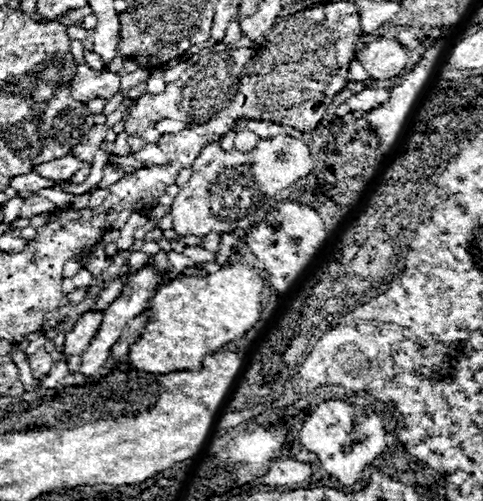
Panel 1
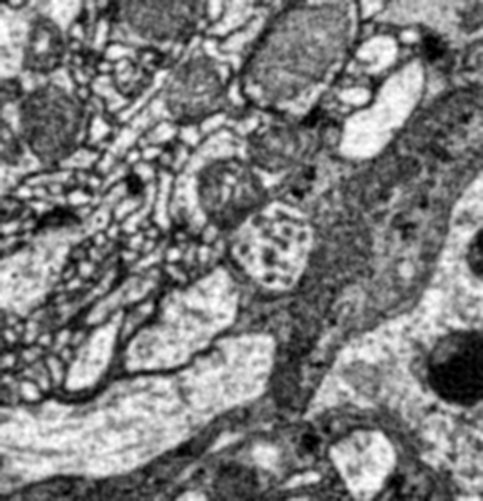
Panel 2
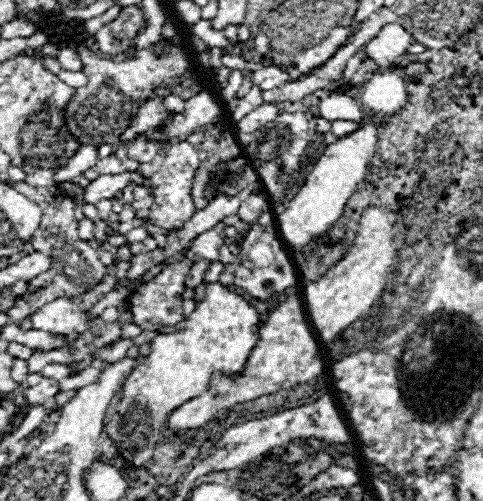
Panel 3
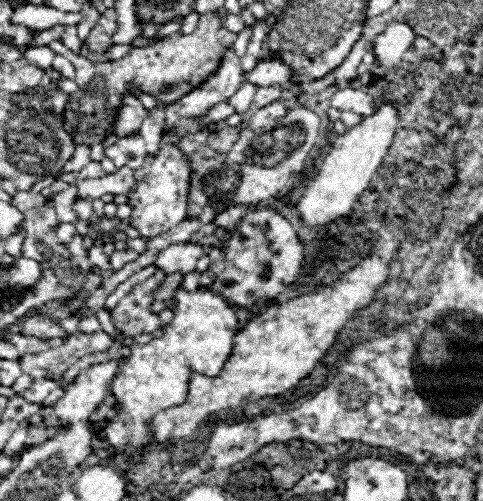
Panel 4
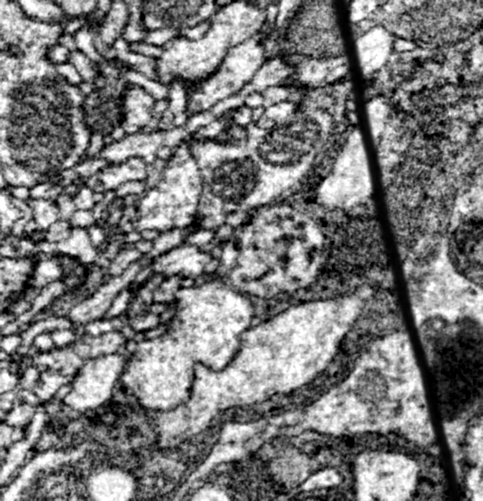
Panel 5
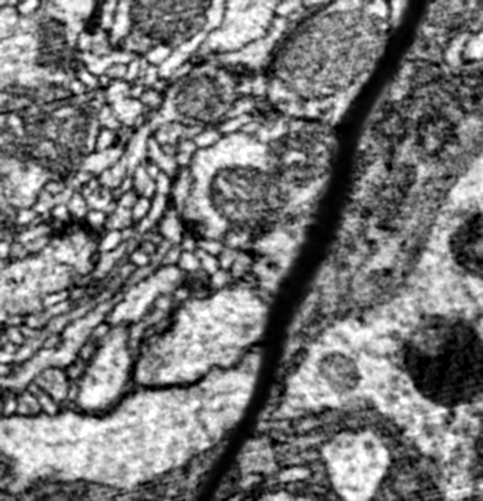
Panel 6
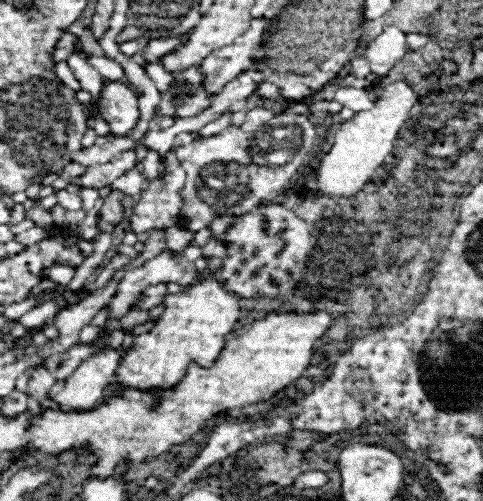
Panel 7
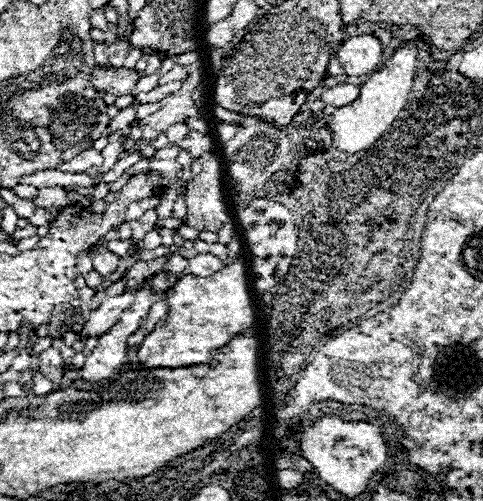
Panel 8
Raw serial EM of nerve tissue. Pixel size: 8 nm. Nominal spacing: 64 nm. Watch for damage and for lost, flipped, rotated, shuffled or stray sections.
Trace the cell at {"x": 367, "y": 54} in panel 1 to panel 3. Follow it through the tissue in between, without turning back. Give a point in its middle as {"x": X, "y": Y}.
{"x": 393, "y": 41}

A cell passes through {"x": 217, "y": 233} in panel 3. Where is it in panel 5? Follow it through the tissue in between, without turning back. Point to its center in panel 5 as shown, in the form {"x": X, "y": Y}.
{"x": 182, "y": 261}

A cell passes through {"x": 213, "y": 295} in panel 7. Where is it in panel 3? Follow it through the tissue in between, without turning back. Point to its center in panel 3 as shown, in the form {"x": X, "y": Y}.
{"x": 222, "y": 333}

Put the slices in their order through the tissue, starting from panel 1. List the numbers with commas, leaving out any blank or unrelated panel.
1, 8, 2, 6, 7, 5, 4, 3

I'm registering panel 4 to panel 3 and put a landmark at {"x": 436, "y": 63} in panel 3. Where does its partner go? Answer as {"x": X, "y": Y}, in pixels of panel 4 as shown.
{"x": 445, "y": 59}

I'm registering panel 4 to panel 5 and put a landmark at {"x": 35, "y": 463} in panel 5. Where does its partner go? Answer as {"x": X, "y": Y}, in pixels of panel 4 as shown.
{"x": 25, "y": 465}

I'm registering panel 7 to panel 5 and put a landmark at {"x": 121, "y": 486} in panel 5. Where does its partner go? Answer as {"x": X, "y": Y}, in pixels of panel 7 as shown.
{"x": 111, "y": 488}

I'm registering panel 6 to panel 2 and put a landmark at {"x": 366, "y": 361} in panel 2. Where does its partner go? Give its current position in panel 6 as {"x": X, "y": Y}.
{"x": 341, "y": 350}

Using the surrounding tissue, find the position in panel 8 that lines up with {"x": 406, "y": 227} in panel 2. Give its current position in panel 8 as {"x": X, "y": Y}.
{"x": 389, "y": 229}

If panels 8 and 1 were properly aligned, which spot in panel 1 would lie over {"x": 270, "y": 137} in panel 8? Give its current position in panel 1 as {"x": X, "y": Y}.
{"x": 295, "y": 142}

